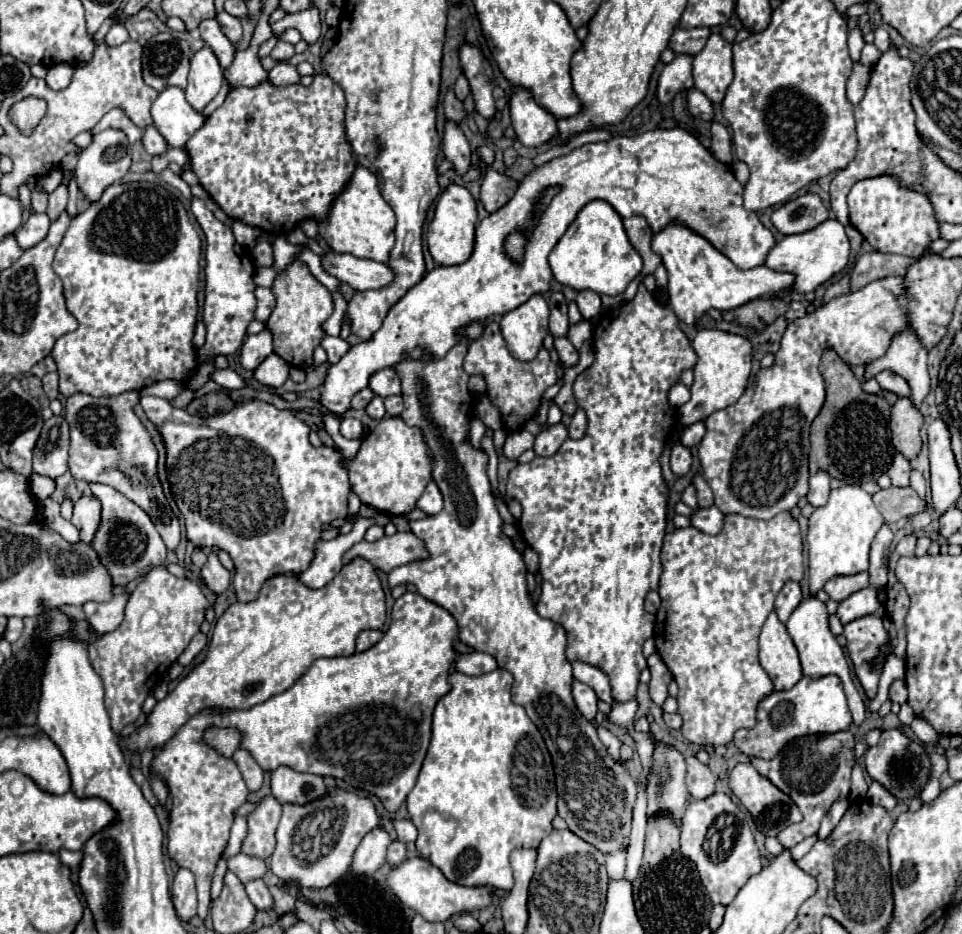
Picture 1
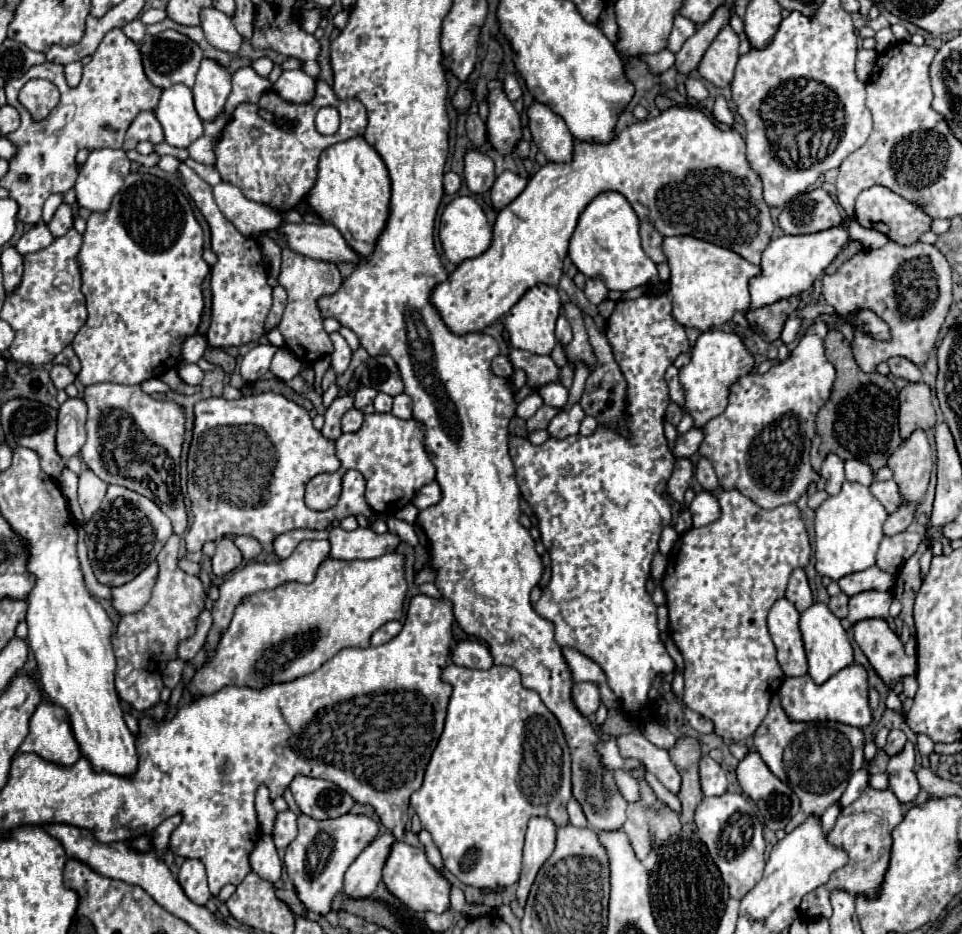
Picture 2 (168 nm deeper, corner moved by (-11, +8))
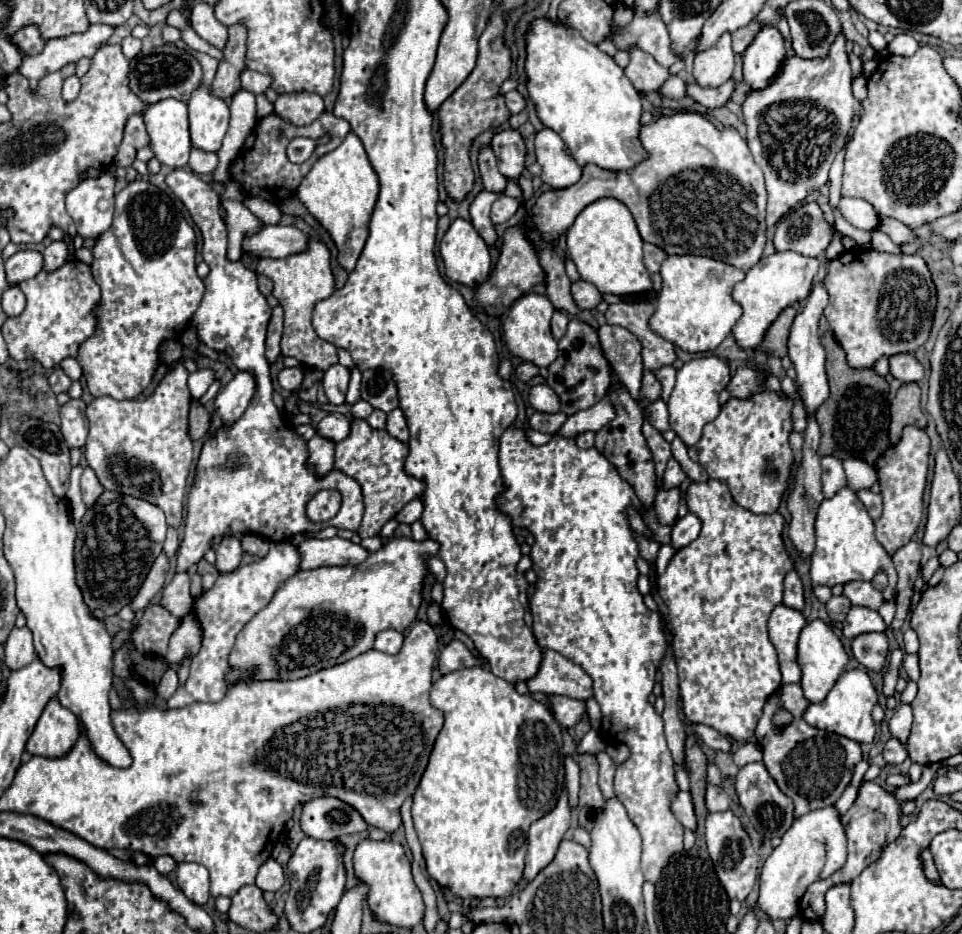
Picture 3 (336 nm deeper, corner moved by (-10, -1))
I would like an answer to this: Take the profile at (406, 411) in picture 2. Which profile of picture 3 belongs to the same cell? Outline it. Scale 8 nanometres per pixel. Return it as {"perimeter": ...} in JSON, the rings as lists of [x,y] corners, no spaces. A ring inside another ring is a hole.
{"perimeter":[[[396,408],[396,410],[392,410],[392,412],[388,414],[386,430],[388,430],[388,434],[390,434],[390,436],[394,436],[396,440],[400,440],[400,442],[404,442],[404,444],[408,442],[406,418],[404,418],[404,414],[402,414],[402,410],[400,410],[400,408]]]}

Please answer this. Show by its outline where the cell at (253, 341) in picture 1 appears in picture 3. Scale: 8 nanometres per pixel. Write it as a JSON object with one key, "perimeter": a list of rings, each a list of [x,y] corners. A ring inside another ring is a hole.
{"perimeter":[[[238,372],[234,380],[216,396],[216,414],[224,426],[234,424],[250,404],[256,392],[256,380],[250,372]]]}

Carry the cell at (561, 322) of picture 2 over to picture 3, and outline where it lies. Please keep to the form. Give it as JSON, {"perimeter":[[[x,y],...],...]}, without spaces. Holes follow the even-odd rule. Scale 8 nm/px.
{"perimeter":[[[556,310],[556,312],[554,312],[554,316],[552,316],[552,334],[554,334],[554,338],[556,338],[556,340],[560,340],[560,338],[564,336],[566,326],[568,326],[568,316],[566,316],[564,312]]]}

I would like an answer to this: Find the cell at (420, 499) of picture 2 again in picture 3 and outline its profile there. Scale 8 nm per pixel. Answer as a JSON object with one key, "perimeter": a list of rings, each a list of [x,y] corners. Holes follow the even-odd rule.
{"perimeter":[[[412,500],[412,502],[408,502],[396,516],[394,516],[394,520],[396,522],[404,522],[404,524],[412,524],[412,522],[416,522],[416,520],[420,520],[420,516],[422,516],[422,510],[424,510],[424,504],[422,504],[422,500]]]}

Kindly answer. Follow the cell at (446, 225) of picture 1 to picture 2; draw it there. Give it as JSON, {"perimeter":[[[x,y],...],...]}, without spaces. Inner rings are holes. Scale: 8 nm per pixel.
{"perimeter":[[[459,195],[445,207],[445,211],[441,215],[439,239],[441,239],[441,245],[443,245],[443,251],[445,251],[447,259],[453,265],[459,265],[461,261],[477,257],[483,251],[487,251],[487,247],[491,245],[491,225],[485,217],[483,207],[475,201],[475,197]]]}

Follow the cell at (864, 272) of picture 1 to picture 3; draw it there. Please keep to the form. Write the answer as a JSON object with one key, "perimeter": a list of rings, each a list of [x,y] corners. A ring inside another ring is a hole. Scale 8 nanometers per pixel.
{"perimeter":[[[850,248],[830,262],[824,284],[830,294],[824,316],[852,368],[872,368],[880,356],[914,352],[928,340],[936,288],[920,256]]]}

